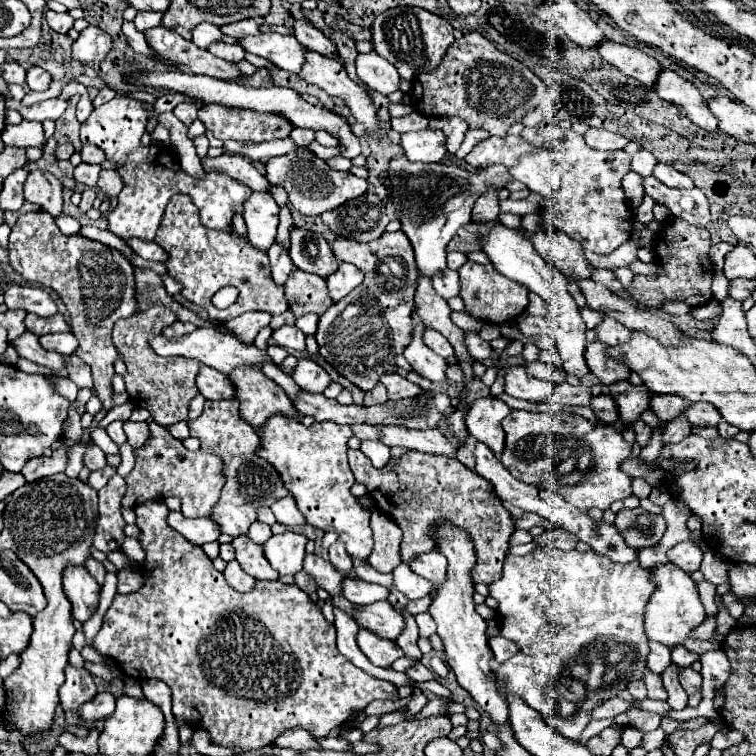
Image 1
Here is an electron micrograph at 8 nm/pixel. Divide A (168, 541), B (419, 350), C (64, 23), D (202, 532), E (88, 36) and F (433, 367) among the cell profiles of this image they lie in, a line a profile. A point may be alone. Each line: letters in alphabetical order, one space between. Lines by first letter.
A
B F
C
D
E

